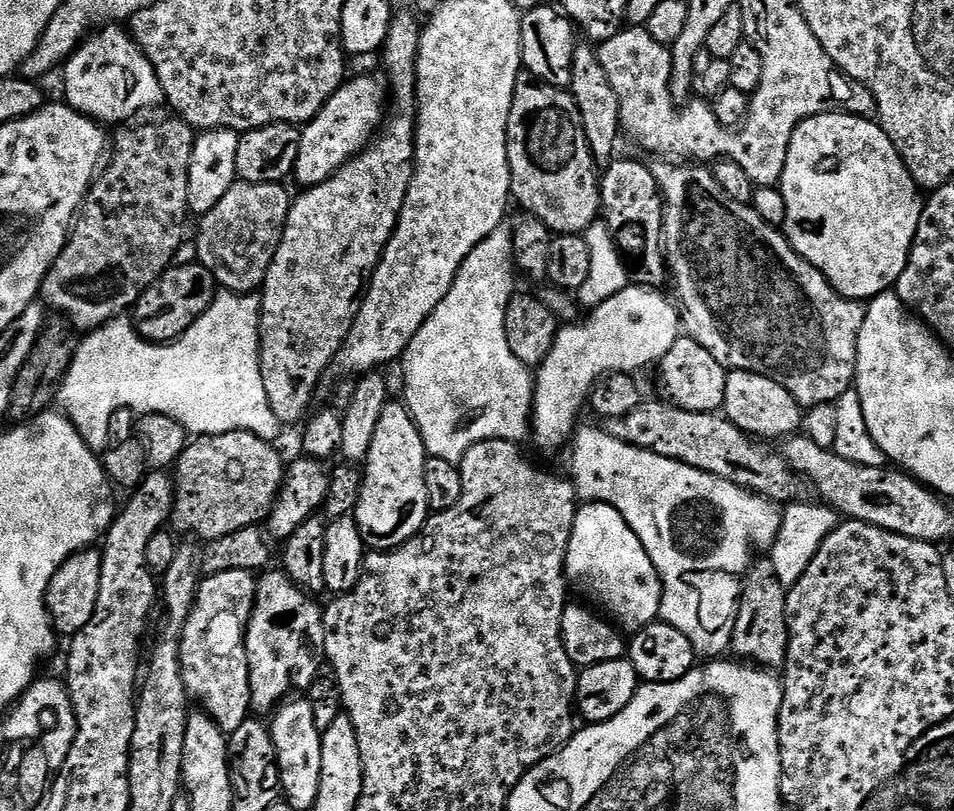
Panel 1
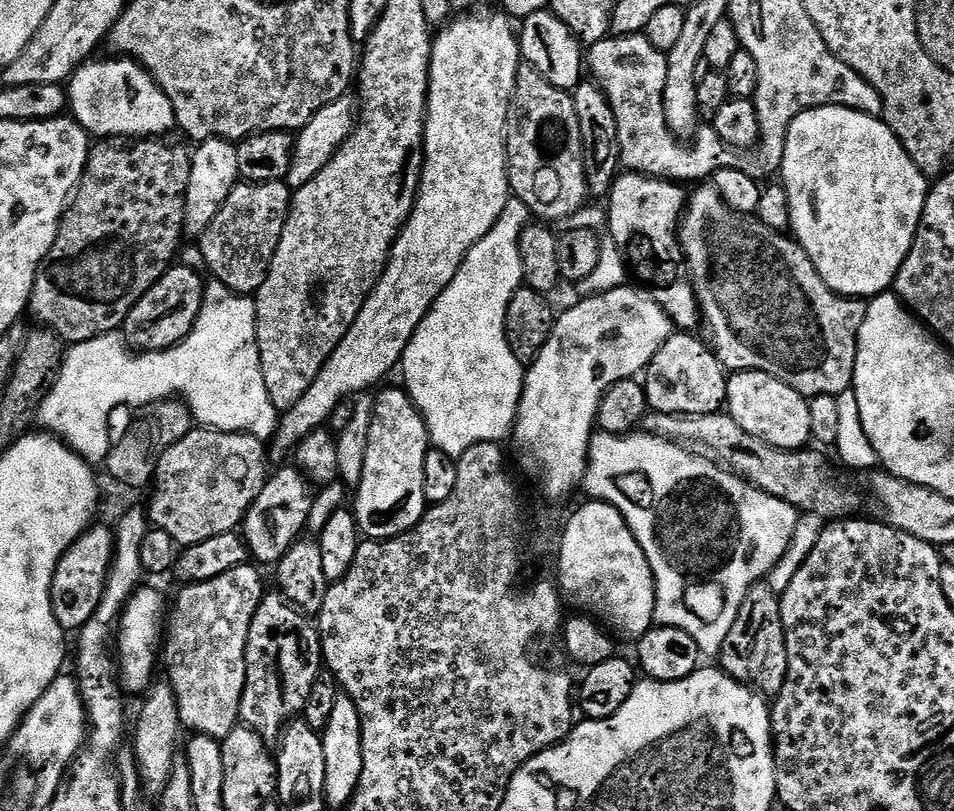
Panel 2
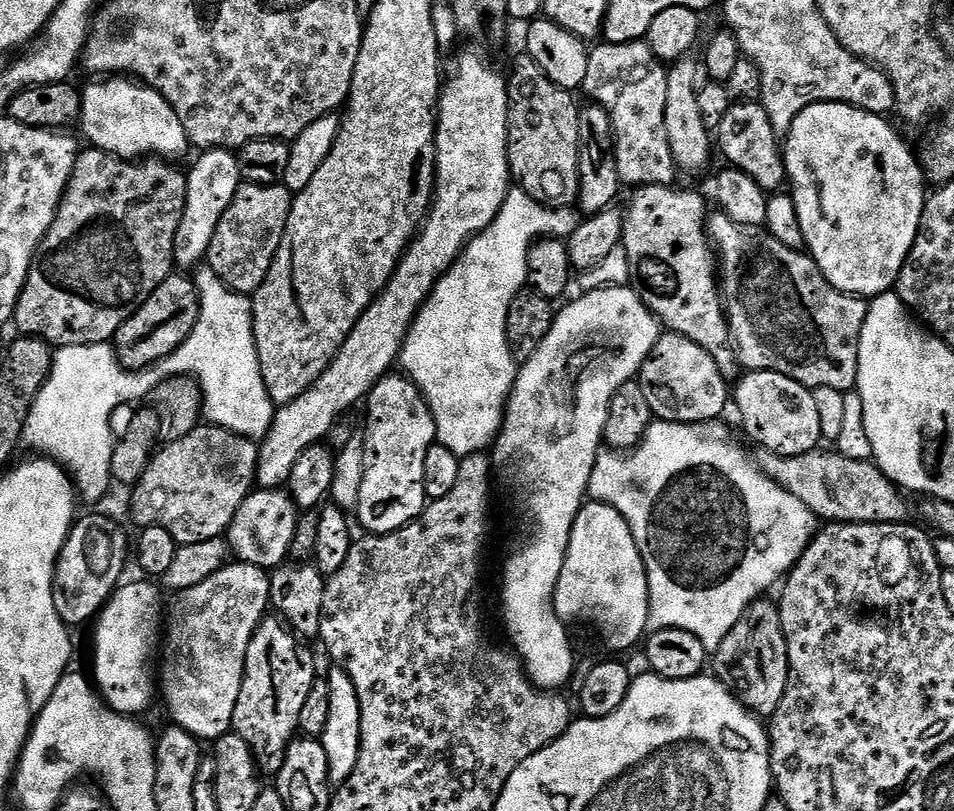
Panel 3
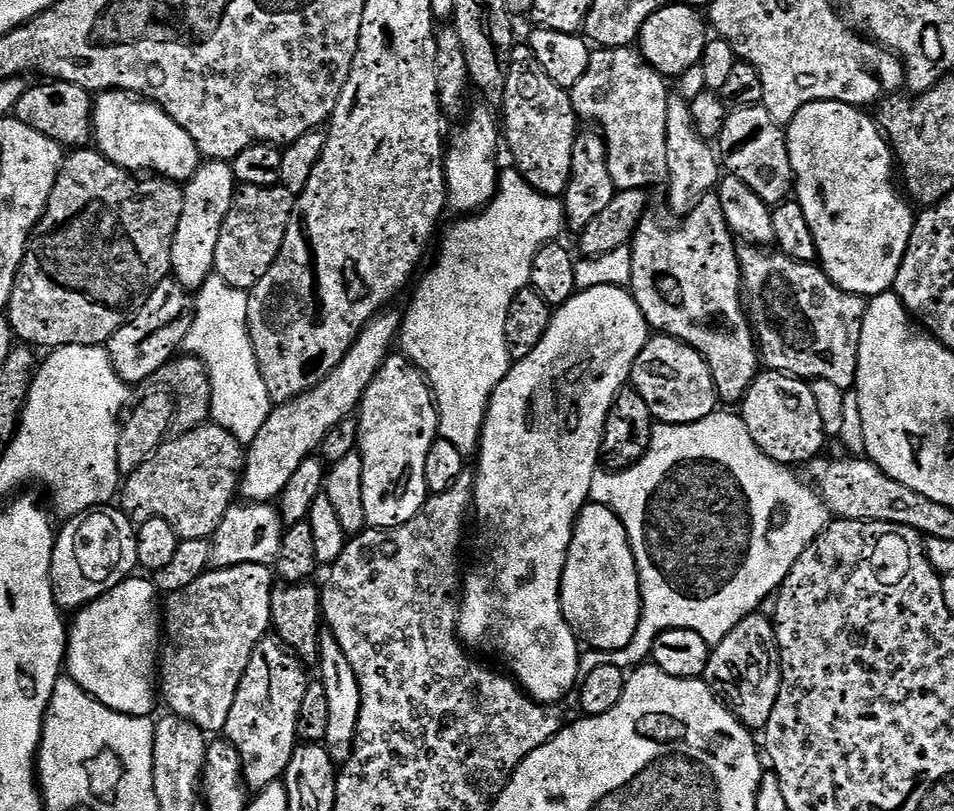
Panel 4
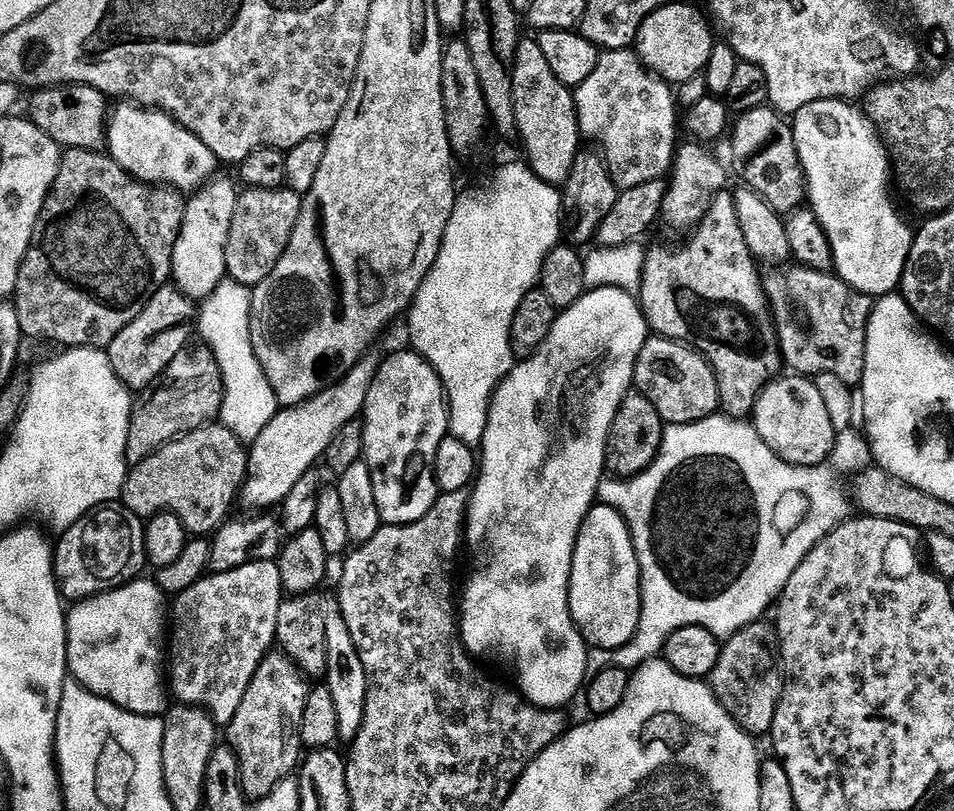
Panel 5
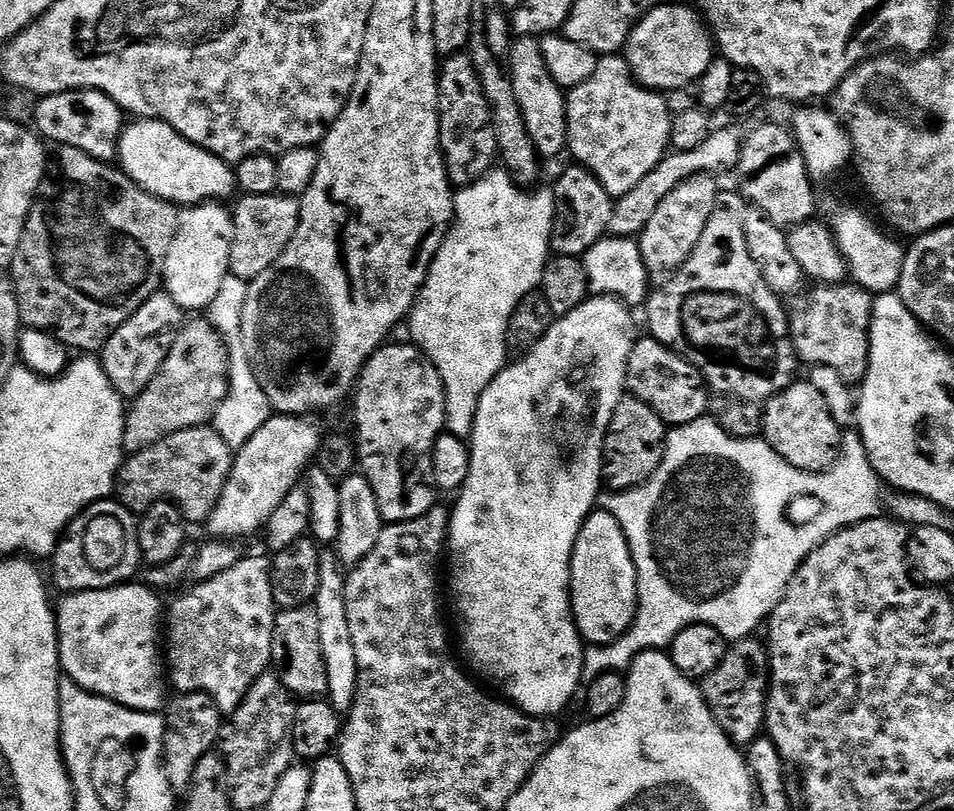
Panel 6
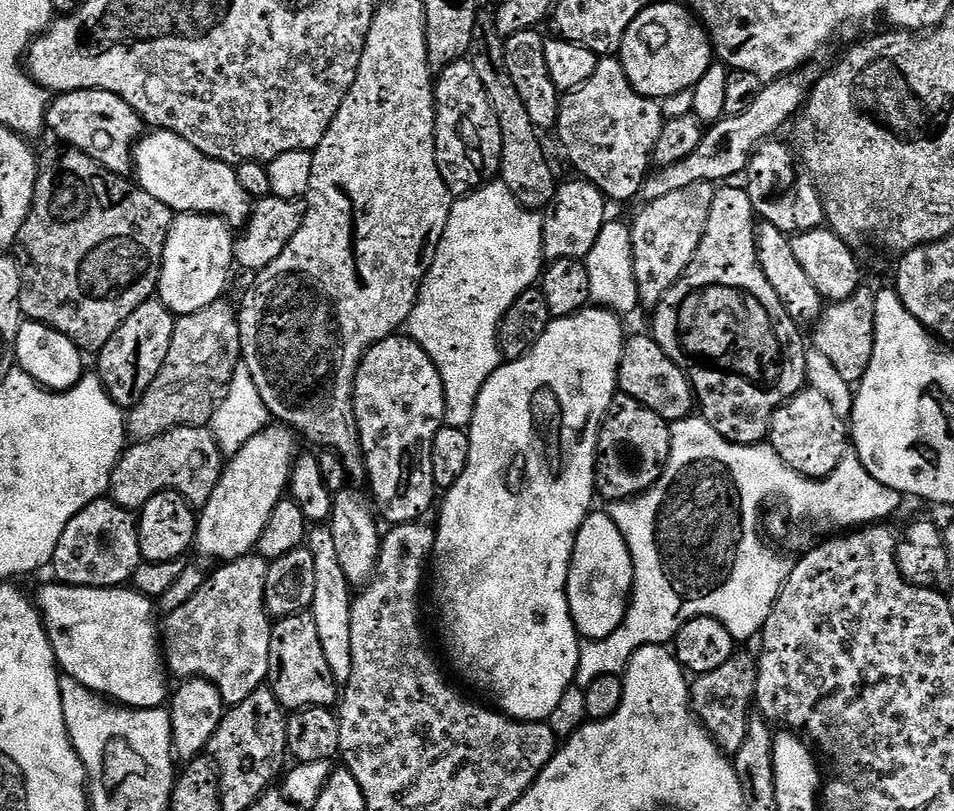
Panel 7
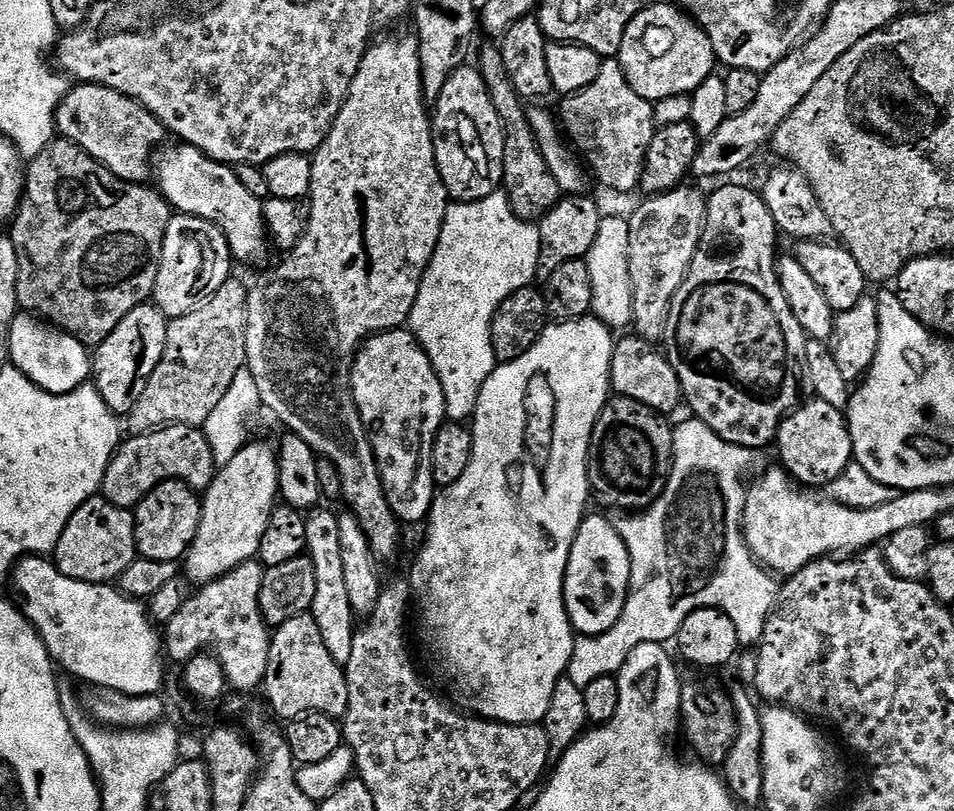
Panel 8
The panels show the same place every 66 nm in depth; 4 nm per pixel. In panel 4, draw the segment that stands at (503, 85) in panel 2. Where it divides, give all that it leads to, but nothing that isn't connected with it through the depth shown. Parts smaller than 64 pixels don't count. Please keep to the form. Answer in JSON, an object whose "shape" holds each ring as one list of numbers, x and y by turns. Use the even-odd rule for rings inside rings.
{"shape":[[480,106,476,113,473,111,467,117,468,125,453,140,451,137,446,148,444,177,448,183,448,203,451,211,460,212,456,214,475,214,496,195,496,151,502,148,502,128,497,117,495,120,487,111,491,112,484,106],[392,311,381,312,362,329,344,361,326,379,318,382,309,392,273,407,262,430,258,430,246,448,239,491,245,501,267,504,280,497,298,466,302,466,302,462,306,462,317,451,316,447,327,438,328,431,338,427,351,412,353,415,359,409,362,394,366,394,366,386,374,382,374,374,378,374,397,343,402,316,399,311]]}

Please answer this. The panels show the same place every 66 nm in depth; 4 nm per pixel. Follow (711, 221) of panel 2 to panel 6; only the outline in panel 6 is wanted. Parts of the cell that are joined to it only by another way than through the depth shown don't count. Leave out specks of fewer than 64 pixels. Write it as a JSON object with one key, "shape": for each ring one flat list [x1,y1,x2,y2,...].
{"shape":[[855,282,825,284,813,289,808,297,797,299,793,303,797,304,790,308,792,344,796,355,809,366,836,370,849,386,859,385,870,366,873,293]]}

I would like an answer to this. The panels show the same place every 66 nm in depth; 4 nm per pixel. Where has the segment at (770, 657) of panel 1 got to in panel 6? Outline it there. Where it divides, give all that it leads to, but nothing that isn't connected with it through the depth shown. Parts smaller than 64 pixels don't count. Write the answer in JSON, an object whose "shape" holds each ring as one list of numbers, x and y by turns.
{"shape":[[745,638,735,641,729,647,728,653,722,658,720,665,702,680,704,700,710,706,718,726,722,726,722,730,737,746,747,746,754,743,765,731,764,715,766,714,766,702,770,687,770,661,765,641,756,639]]}

